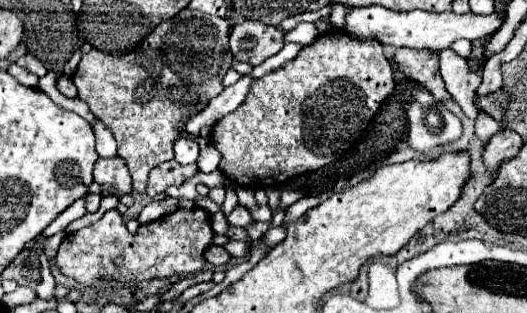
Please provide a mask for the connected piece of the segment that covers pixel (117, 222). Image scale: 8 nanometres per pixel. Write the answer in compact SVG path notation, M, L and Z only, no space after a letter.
M194 207L190 211L174 211L162 219L140 225L136 235L126 231L122 215L112 209L104 217L76 233L68 233L56 255L56 263L66 277L80 281L82 285L92 285L98 279L118 279L122 283L142 283L152 279L166 279L176 275L198 273L206 261L204 251L212 245L214 231L210 227L210 217L206 211Z

